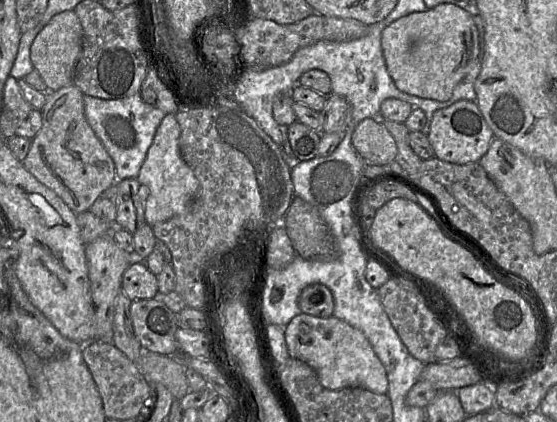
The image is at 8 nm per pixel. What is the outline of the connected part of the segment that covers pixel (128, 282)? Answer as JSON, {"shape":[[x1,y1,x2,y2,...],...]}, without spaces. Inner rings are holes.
{"shape":[[133,261,122,276,121,290,131,301,151,299,158,293,157,277,143,262]]}

